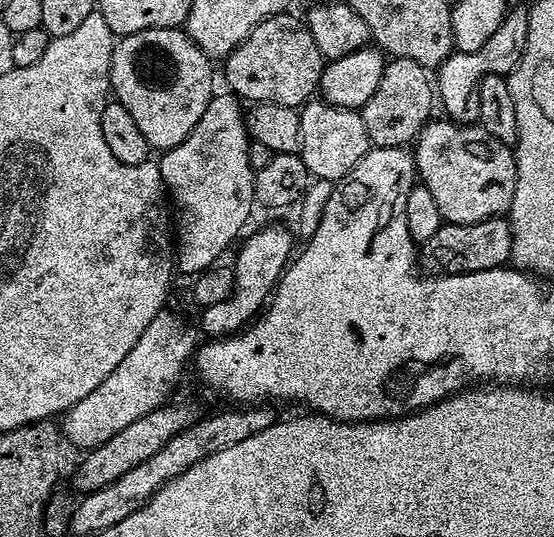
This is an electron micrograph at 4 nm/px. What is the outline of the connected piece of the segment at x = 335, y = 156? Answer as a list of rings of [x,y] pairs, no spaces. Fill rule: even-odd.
[[[312,99],[299,110],[299,114],[301,123],[299,154],[313,178],[338,182],[368,154],[370,142],[366,135],[366,123],[357,110],[334,107],[323,99]]]

